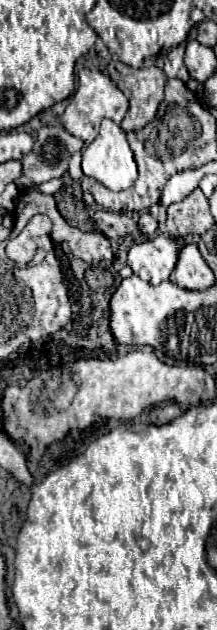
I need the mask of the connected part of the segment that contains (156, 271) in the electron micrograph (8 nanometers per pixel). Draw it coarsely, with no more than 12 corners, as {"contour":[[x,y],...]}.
{"contour":[[165,234],[135,244],[127,264],[157,286],[169,278],[183,242]]}

